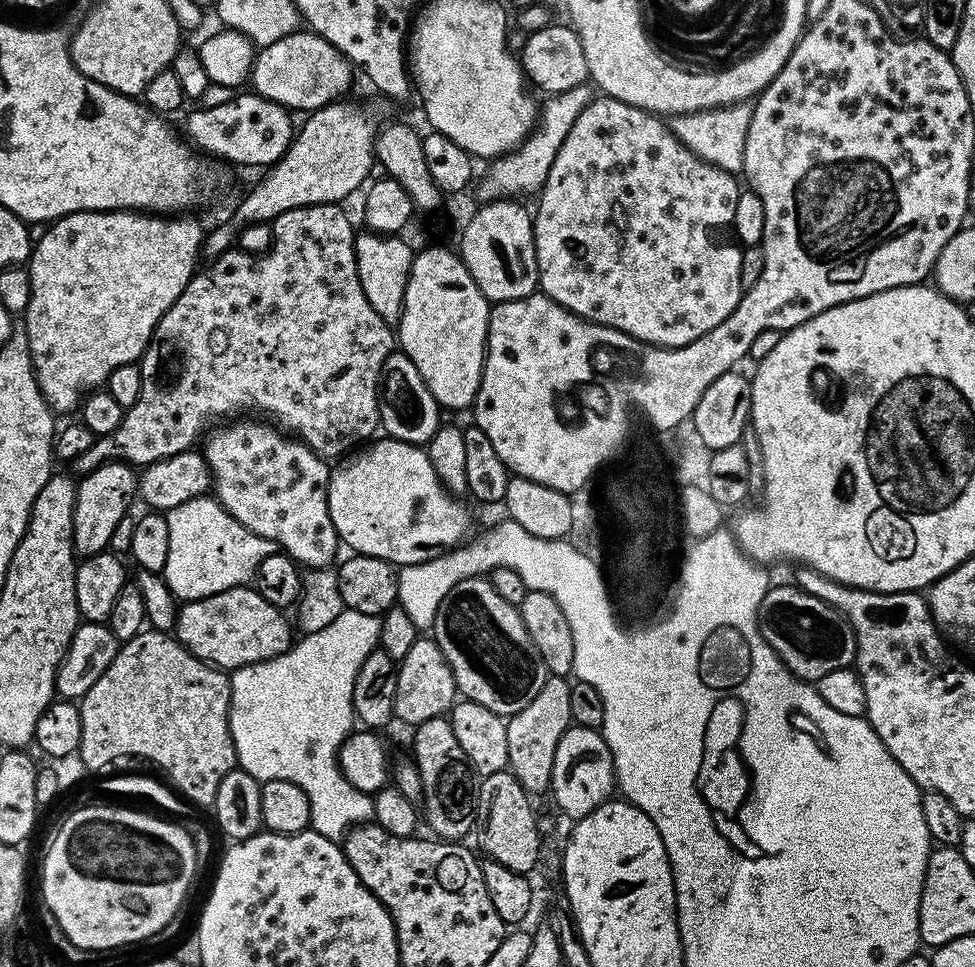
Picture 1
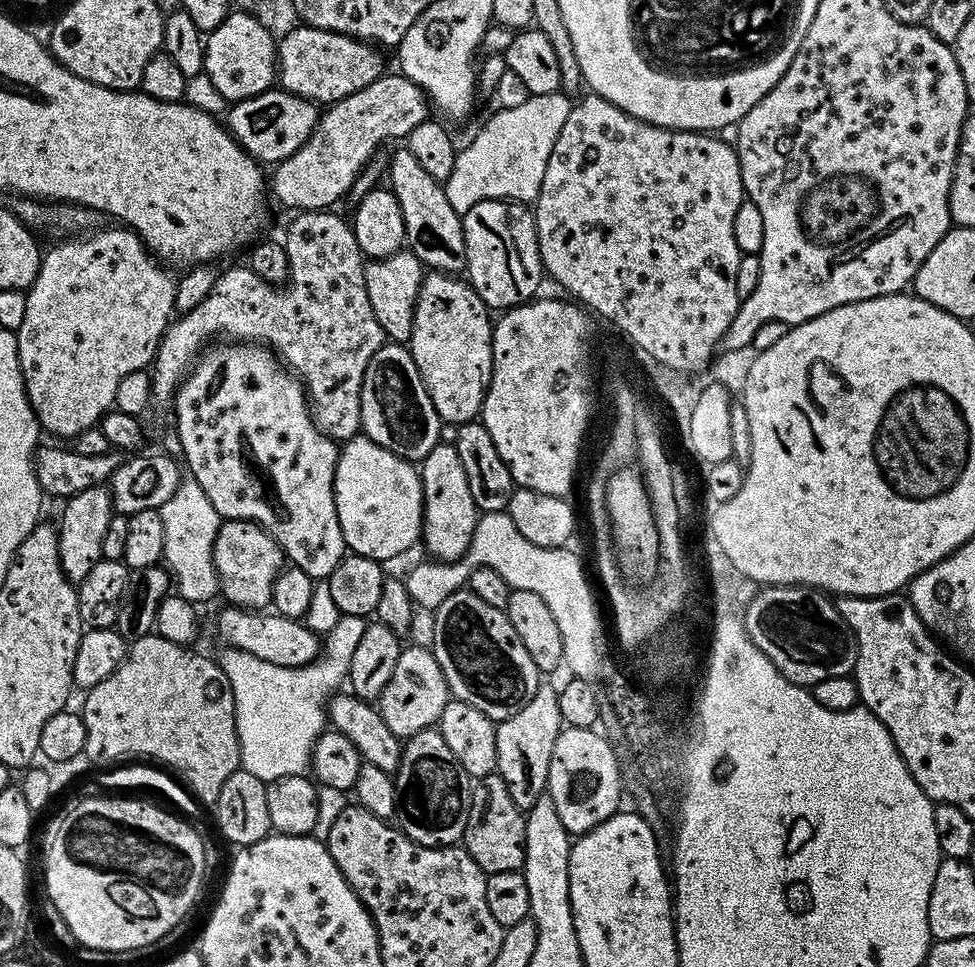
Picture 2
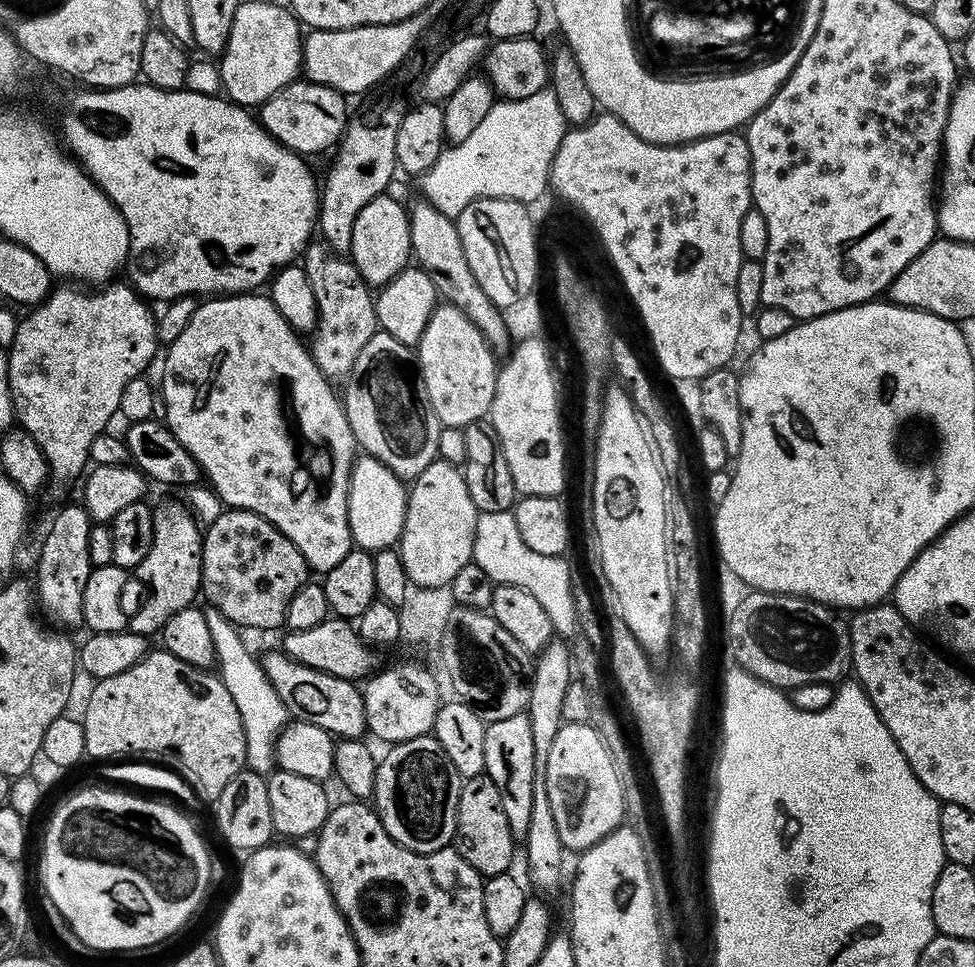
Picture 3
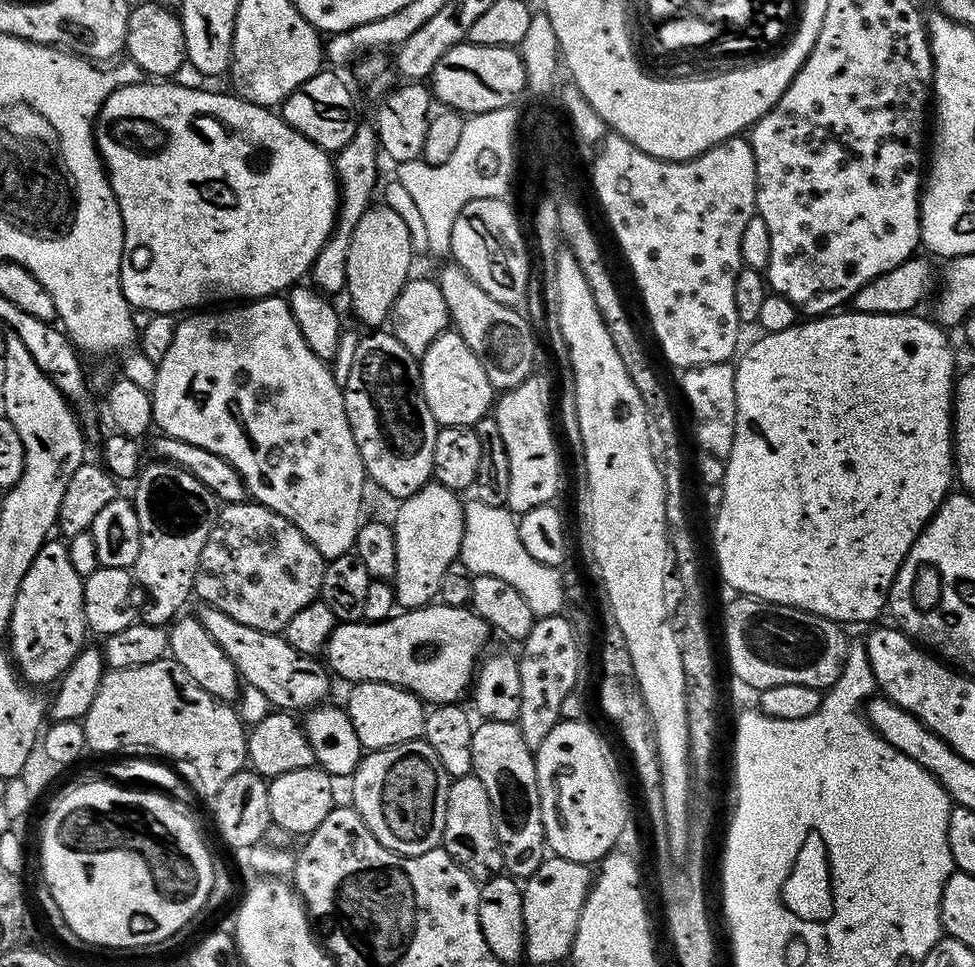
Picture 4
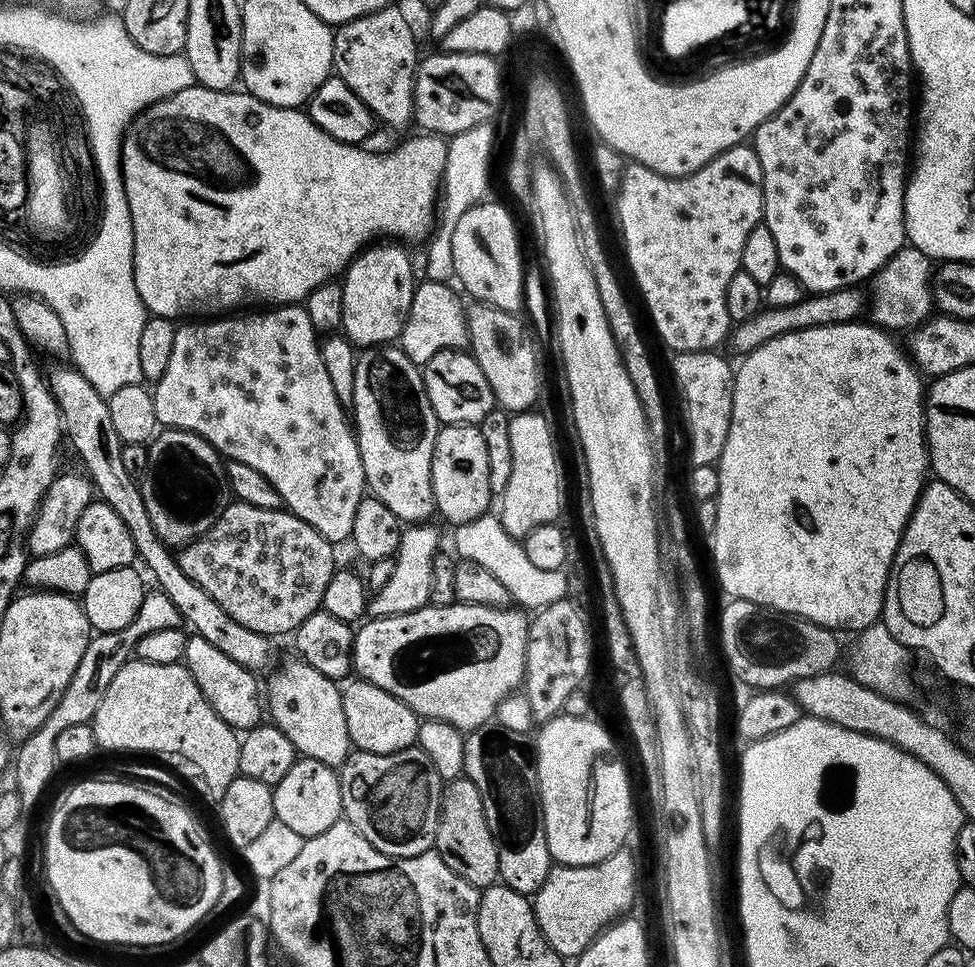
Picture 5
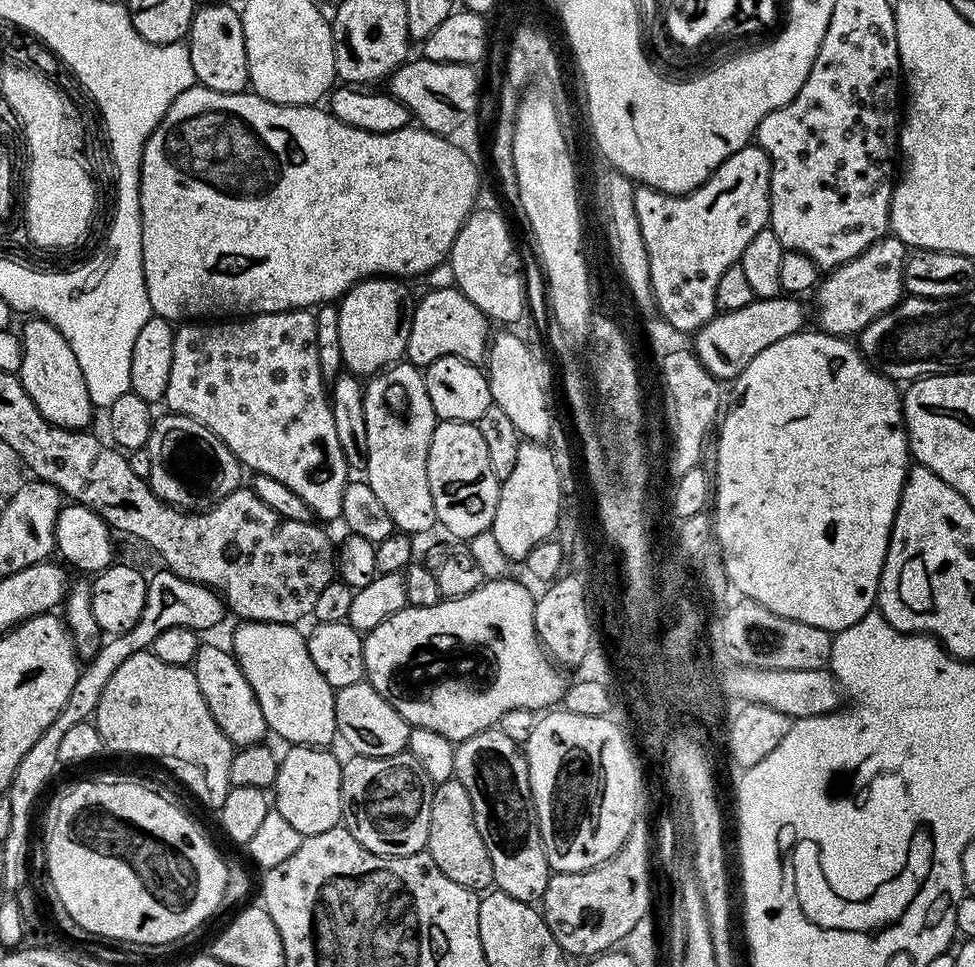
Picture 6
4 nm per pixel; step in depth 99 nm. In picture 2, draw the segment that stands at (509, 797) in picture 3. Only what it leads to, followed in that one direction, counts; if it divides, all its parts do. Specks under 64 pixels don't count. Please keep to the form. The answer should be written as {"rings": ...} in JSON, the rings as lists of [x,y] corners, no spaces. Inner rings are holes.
{"rings":[[[548,682],[541,683],[539,690],[534,694],[534,698],[530,698],[530,702],[526,706],[522,706],[522,710],[518,710],[518,714],[514,714],[510,718],[499,721],[496,726],[496,745],[498,746],[498,758],[496,759],[496,772],[506,782],[506,787],[510,790],[510,798],[514,798],[514,802],[522,810],[527,810],[530,806],[534,806],[534,802],[538,802],[538,798],[545,795],[548,786],[548,771],[550,770],[550,758],[554,754],[554,742],[558,738],[558,734],[562,730],[562,721],[560,719],[560,711],[558,710],[558,691],[555,687],[551,688]]]}

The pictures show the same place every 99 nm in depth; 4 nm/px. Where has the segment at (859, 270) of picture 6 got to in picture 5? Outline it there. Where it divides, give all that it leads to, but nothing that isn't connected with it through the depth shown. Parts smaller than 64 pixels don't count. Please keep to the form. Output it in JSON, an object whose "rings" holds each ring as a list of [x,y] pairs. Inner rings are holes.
{"rings":[[[905,246],[882,265],[870,281],[870,320],[877,328],[915,330],[933,315],[934,261],[922,250]]]}

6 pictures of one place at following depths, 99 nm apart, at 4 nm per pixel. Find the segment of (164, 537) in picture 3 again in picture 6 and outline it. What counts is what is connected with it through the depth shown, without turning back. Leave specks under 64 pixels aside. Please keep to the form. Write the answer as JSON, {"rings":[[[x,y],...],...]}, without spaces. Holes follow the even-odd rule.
{"rings":[[[157,415],[146,445],[150,474],[147,481],[154,494],[165,502],[185,510],[207,510],[241,487],[242,465],[235,454],[202,422],[189,416]]]}

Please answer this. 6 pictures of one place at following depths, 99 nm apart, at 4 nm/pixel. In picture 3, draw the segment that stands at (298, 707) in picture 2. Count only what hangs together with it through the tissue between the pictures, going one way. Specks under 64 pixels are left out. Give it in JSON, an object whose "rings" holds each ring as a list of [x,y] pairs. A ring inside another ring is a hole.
{"rings":[[[209,607],[204,617],[206,626],[210,626],[210,638],[214,638],[215,667],[218,669],[219,678],[226,686],[226,690],[230,690],[230,698],[234,698],[234,706],[238,706],[238,714],[242,714],[248,755],[247,767],[261,774],[271,773],[274,768],[276,739],[280,737],[280,731],[290,720],[288,710],[268,680],[261,661],[256,656],[252,657],[251,650],[244,645],[244,640],[240,637],[243,635],[236,625],[226,620],[214,607]]]}

